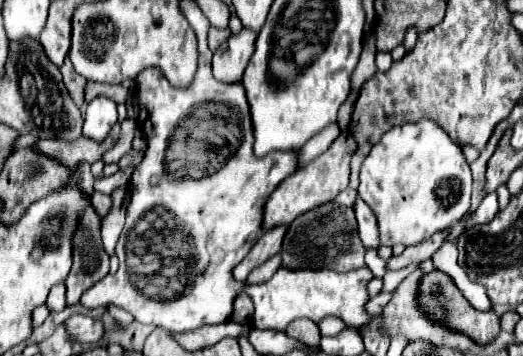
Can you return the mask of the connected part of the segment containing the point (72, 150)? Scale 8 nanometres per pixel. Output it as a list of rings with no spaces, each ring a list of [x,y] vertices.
[[[117,122],[107,139],[101,143],[94,143],[93,139],[81,136],[75,141],[61,141],[61,139],[39,139],[33,149],[65,167],[73,167],[75,161],[85,161],[93,164],[100,160],[105,151],[110,150],[119,139],[120,123]]]

